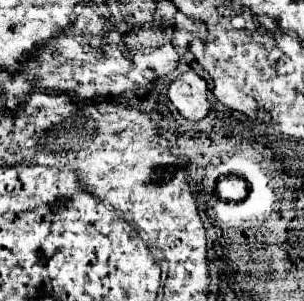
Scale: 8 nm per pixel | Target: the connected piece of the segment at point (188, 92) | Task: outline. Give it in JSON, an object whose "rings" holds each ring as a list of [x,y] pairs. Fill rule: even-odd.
{"rings":[[[187,70],[177,76],[167,92],[173,106],[189,120],[201,120],[209,114],[207,84],[195,70]]]}

